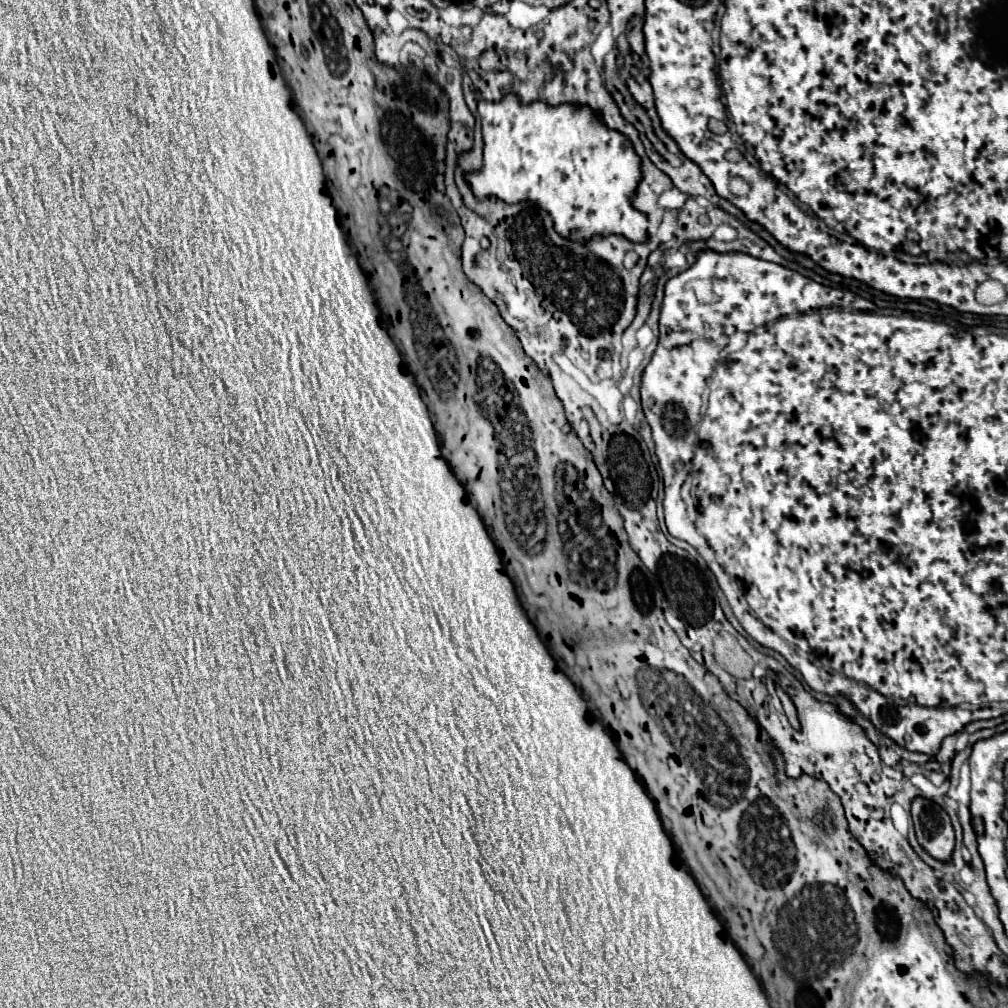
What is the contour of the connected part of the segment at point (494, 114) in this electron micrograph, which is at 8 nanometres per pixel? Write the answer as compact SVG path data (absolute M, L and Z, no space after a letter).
M506 95L500 103L480 101L478 113L484 135L484 167L482 171L468 175L468 183L478 199L496 195L506 203L518 203L524 199L536 201L552 215L556 231L570 239L584 241L592 235L618 233L634 243L646 241L648 219L630 203L632 191L636 191L640 181L640 157L622 133L604 127L588 107L550 107L542 101L522 105L516 95Z

